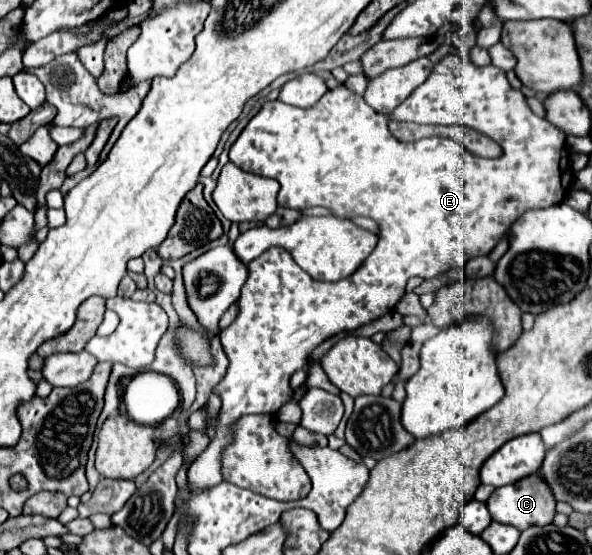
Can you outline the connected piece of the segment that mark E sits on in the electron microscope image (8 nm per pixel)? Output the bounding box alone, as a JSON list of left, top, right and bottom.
[188,50,570,494]

